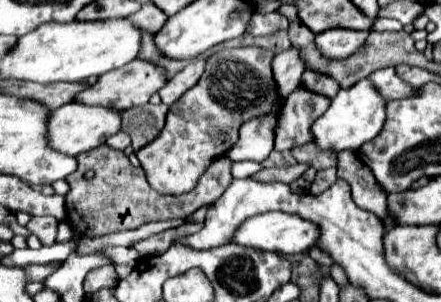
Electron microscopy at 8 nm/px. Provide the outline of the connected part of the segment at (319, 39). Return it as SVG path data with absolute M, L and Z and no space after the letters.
M329 29L315 37L315 47L327 59L345 59L345 55L353 55L363 45L367 35L369 31Z

